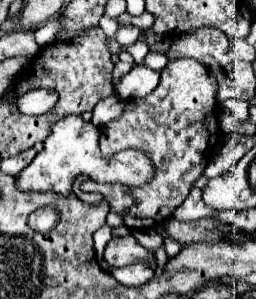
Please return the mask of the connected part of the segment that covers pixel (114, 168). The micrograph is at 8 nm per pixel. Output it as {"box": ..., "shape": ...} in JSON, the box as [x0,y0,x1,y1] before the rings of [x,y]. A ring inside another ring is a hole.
{"box":[17,115,155,195],"shape":[[[65,115],[65,119],[59,119],[53,123],[53,131],[45,139],[45,149],[37,153],[37,157],[31,161],[29,167],[25,167],[17,175],[17,187],[19,189],[33,189],[33,191],[47,191],[53,189],[61,195],[71,193],[71,181],[75,175],[89,175],[91,179],[99,183],[111,183],[111,185],[127,185],[127,187],[143,187],[149,183],[155,175],[153,163],[147,159],[143,151],[137,149],[125,149],[109,159],[103,159],[99,151],[99,139],[97,139],[97,127],[93,123],[85,123],[81,115]],[[53,167],[59,167],[61,171],[53,171]]]}

